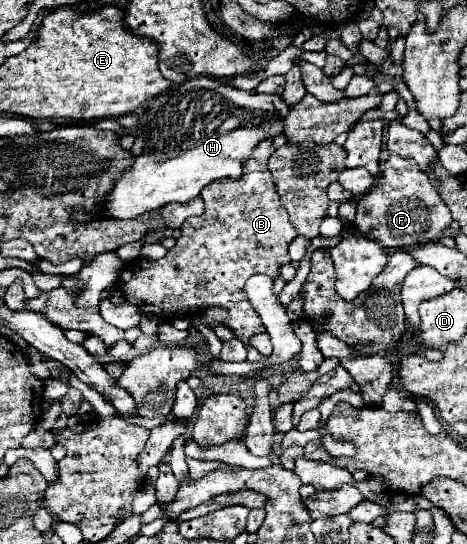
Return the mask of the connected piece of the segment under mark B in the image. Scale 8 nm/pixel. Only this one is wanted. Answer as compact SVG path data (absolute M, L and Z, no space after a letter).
M273 138L261 140L249 158L243 162L243 176L239 180L215 180L207 184L201 192L201 198L205 202L205 212L201 216L189 218L181 226L181 236L177 238L177 244L161 258L161 260L129 260L123 266L123 272L119 276L119 290L127 298L127 302L135 304L143 314L153 314L159 318L175 318L175 316L193 316L207 308L223 308L227 310L225 326L249 348L249 340L255 334L265 332L265 326L251 306L247 294L245 294L245 282L255 274L267 274L271 280L275 280L281 274L281 266L291 264L289 256L289 244L299 236L297 230L289 222L287 210L281 206L279 194L275 190L275 182L271 178L271 172L267 170L267 160L275 152Z

